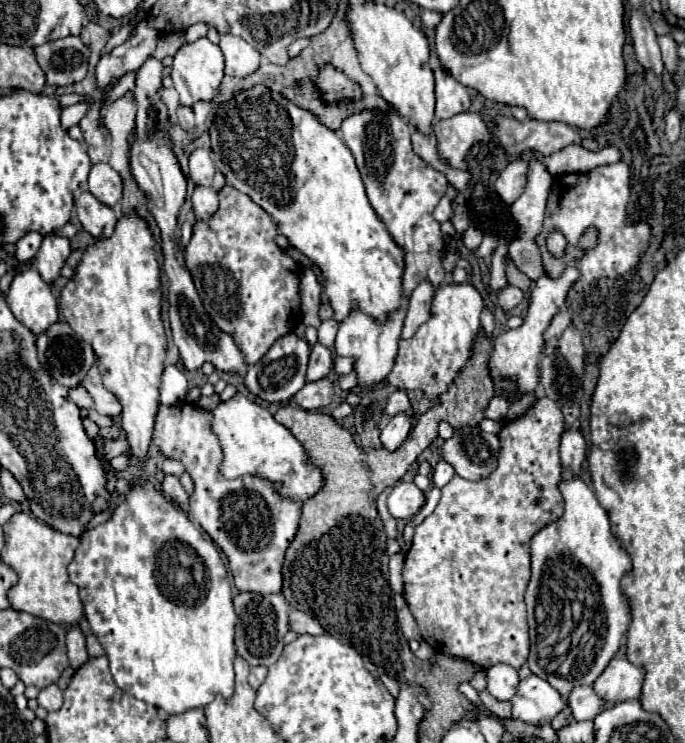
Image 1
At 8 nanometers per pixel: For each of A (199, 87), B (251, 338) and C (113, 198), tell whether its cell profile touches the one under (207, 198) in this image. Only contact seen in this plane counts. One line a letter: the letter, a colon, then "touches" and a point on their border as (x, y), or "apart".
A: apart
B: touches (213, 214)
C: apart

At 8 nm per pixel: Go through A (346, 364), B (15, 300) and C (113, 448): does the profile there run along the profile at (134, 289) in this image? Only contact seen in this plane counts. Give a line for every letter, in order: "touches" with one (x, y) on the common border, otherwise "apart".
A: apart
B: touches (58, 308)
C: touches (130, 446)

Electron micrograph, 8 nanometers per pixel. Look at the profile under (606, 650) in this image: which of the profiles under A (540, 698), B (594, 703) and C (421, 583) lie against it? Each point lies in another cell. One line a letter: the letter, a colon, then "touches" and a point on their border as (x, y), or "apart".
A: touches (550, 686)
B: touches (577, 686)
C: touches (530, 566)

